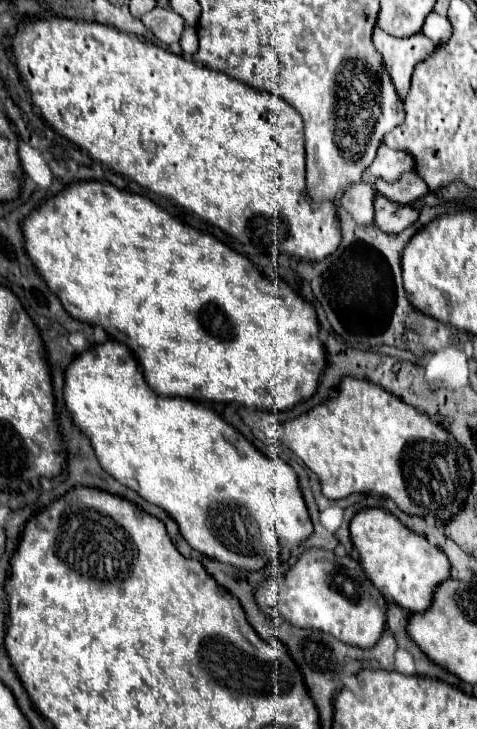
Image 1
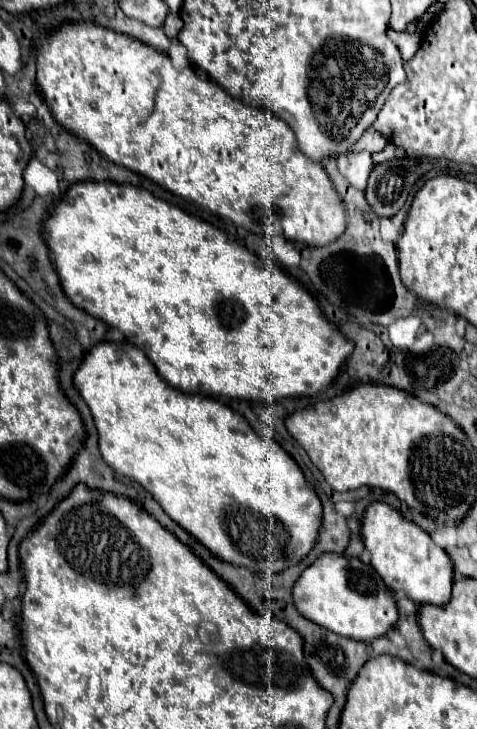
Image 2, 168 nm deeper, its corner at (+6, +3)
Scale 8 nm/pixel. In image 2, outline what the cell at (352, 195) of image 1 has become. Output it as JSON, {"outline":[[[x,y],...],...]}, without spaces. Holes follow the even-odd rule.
{"outline":[[[349,151],[349,153],[343,153],[343,157],[337,157],[337,165],[339,165],[339,171],[343,173],[343,177],[359,191],[365,191],[365,185],[367,185],[367,179],[369,179],[369,173],[373,169],[373,161],[371,161],[371,153],[365,153],[365,151]]]}

